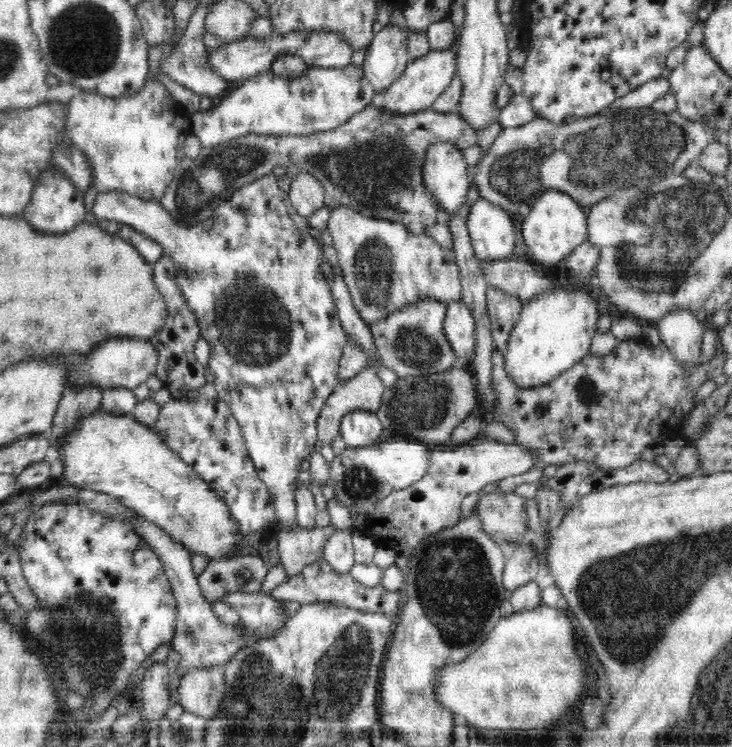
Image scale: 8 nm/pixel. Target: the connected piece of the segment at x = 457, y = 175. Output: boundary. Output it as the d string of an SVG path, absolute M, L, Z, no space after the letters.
M442 142L430 146L427 151L427 158L422 168L423 181L427 193L439 202L441 208L445 208L448 213L458 213L458 209L466 202L466 194L470 180L466 170L468 164L464 160L462 150L454 147L450 142Z

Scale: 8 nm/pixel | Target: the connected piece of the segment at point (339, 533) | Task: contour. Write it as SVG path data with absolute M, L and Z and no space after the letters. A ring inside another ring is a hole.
M336 529L328 538L323 550L323 560L339 574L350 574L356 563L353 553L353 531Z

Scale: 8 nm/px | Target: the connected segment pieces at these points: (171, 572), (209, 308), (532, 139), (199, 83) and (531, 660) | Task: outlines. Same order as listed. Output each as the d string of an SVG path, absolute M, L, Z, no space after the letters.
M135 515L134 518L130 516L130 518L122 521L126 521L138 535L142 535L161 559L165 567L165 574L170 581L175 600L177 601L176 629L170 644L174 650L179 652L181 661L177 671L169 676L168 685L170 685L171 694L179 687L183 674L190 669L222 666L241 648L256 644L258 640L262 640L247 628L224 625L220 618L214 614L212 604L202 596L197 577L193 572L189 550L184 545L175 543L164 529L139 515Z
M274 173L266 174L262 178L245 183L237 191L234 191L230 198L222 199L222 202L215 208L214 214L208 220L199 222L193 228L182 227L178 225L172 215L168 213L158 201L145 201L138 198L136 195L120 191L108 191L98 193L95 202L89 213L97 220L104 222L126 224L140 232L148 239L158 241L162 247L163 254L170 256L174 267L176 267L176 281L182 289L182 295L186 297L186 303L190 307L190 311L196 315L198 325L200 325L200 336L204 337L210 345L210 360L208 368L214 373L214 382L218 397L226 402L232 411L232 415L240 425L248 453L252 457L252 462L258 471L258 477L266 483L269 495L274 499L274 509L278 514L279 527L291 529L298 527L296 522L296 507L295 507L295 492L294 485L299 484L301 478L305 476L305 468L307 459L315 452L319 446L320 440L317 437L317 418L322 410L322 406L326 399L332 394L332 391L338 385L339 362L342 359L343 348L347 341L344 327L338 319L336 313L336 303L330 291L331 280L324 276L322 272L322 262L324 262L324 252L322 251L322 239L315 238L310 234L310 225L298 211L294 209L294 205L290 202L289 193L286 193L278 185L278 177Z
M651 107L618 110L614 114L602 111L588 118L564 122L560 126L536 115L534 120L523 126L502 129L492 147L476 165L472 182L477 186L480 197L502 207L509 215L520 214L526 217L531 205L528 202L537 200L546 192L546 188L564 192L588 211L597 202L602 202L602 199L614 198L618 190L641 192L662 178L682 174L716 140L716 133L709 128L709 124L687 120L677 110L670 114L655 112Z
M212 2L199 6L199 11L194 14L187 24L185 31L177 40L175 47L167 54L162 55L160 61L161 72L167 74L170 79L178 84L182 84L187 89L191 89L200 96L207 96L211 101L216 102L222 100L228 90L232 88L232 83L220 77L207 65L207 48L202 41L202 34L205 28L205 16L209 14Z
M541 605L534 610L522 610L514 611L510 616L501 616L500 620L486 641L480 645L477 649L475 648L465 659L462 659L458 662L446 663L443 667L438 668L437 670L437 683L434 687L434 699L438 703L442 704L446 709L452 711L454 714L460 714L466 718L466 722L469 722L471 726L478 728L498 728L498 730L504 729L525 729L530 731L532 729L545 730L547 726L550 726L551 723L555 723L560 720L561 716L568 713L566 708L570 710L580 698L582 694L588 692L586 691L586 680L584 680L584 671L586 669L586 662L582 661L578 657L578 652L574 647L574 624L565 611L557 610L556 607L550 608L550 606Z

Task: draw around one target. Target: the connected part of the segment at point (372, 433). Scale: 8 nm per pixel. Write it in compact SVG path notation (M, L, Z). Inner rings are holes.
M353 410L341 418L339 434L348 447L367 447L379 442L381 420L370 411Z

